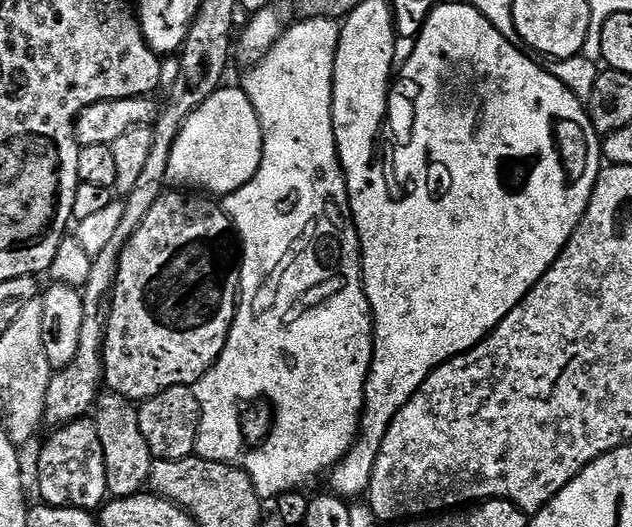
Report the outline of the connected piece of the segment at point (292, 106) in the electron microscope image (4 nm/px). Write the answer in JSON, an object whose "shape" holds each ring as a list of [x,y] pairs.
{"shape":[[[329,18],[300,19],[299,24],[284,27],[283,33],[269,51],[252,63],[247,77],[241,81],[249,102],[253,102],[253,110],[257,110],[257,118],[263,131],[263,157],[260,168],[248,184],[241,186],[235,193],[228,195],[225,211],[233,225],[234,235],[241,245],[241,263],[239,265],[239,286],[235,317],[227,335],[223,349],[215,364],[204,374],[199,383],[194,385],[195,401],[199,407],[199,429],[195,439],[194,455],[205,460],[216,460],[218,456],[237,456],[239,454],[239,432],[237,420],[231,418],[231,406],[271,406],[271,438],[269,442],[253,452],[245,466],[244,474],[251,479],[255,492],[264,501],[271,502],[283,492],[302,489],[302,484],[310,482],[314,476],[330,473],[331,469],[346,456],[351,445],[359,435],[359,418],[363,414],[363,387],[367,381],[367,371],[371,368],[371,345],[373,343],[373,325],[371,323],[371,307],[367,304],[367,295],[363,292],[363,263],[359,260],[359,235],[355,222],[351,219],[351,203],[347,197],[347,180],[339,167],[339,151],[333,130],[333,78],[335,77],[335,55],[339,49],[341,24]]]}

